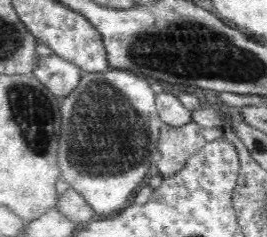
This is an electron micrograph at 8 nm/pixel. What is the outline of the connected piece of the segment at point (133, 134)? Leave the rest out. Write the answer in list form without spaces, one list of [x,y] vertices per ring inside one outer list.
[[[110,68],[107,73],[84,73],[77,88],[60,99],[63,118],[58,152],[60,178],[81,193],[97,215],[123,210],[147,186],[147,172],[151,170],[159,134],[165,125],[156,109],[151,82],[131,72]]]

